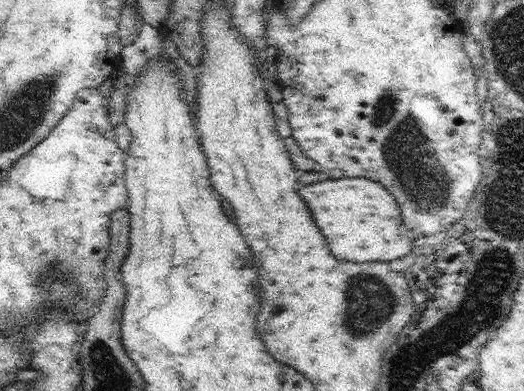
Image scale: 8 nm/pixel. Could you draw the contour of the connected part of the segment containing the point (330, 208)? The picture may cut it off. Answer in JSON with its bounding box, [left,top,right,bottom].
[299,178,415,261]

